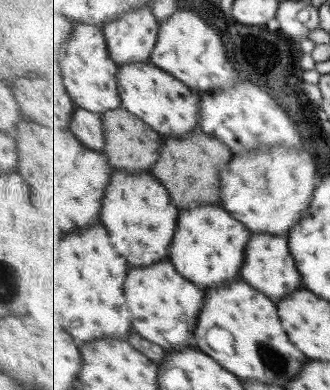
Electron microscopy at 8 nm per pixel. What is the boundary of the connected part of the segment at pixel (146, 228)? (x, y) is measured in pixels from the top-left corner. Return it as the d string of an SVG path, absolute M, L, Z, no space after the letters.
M119 170L114 174L111 186L107 186L107 198L103 198L101 218L111 234L113 246L131 262L131 266L153 266L169 259L181 210L173 206L166 186L149 172L133 176L129 172L125 174L125 170Z

